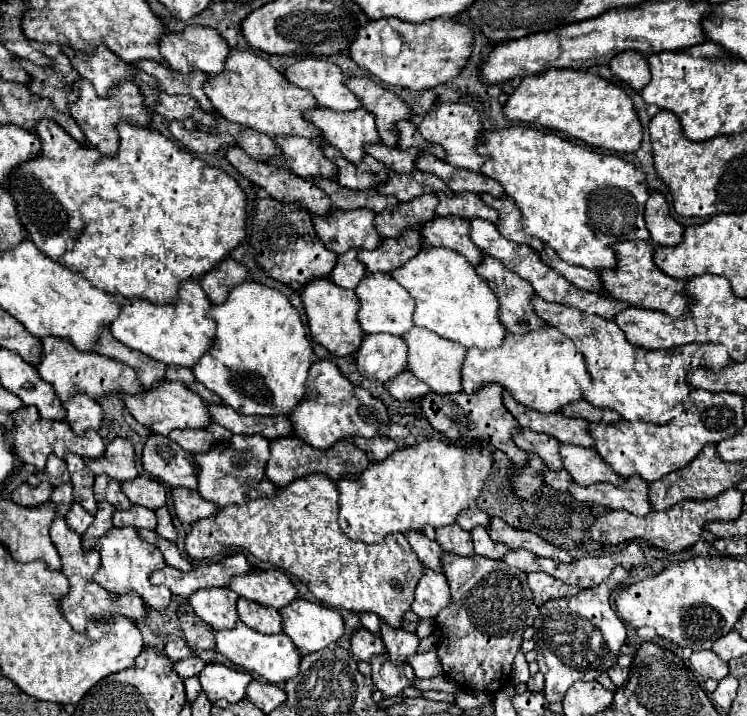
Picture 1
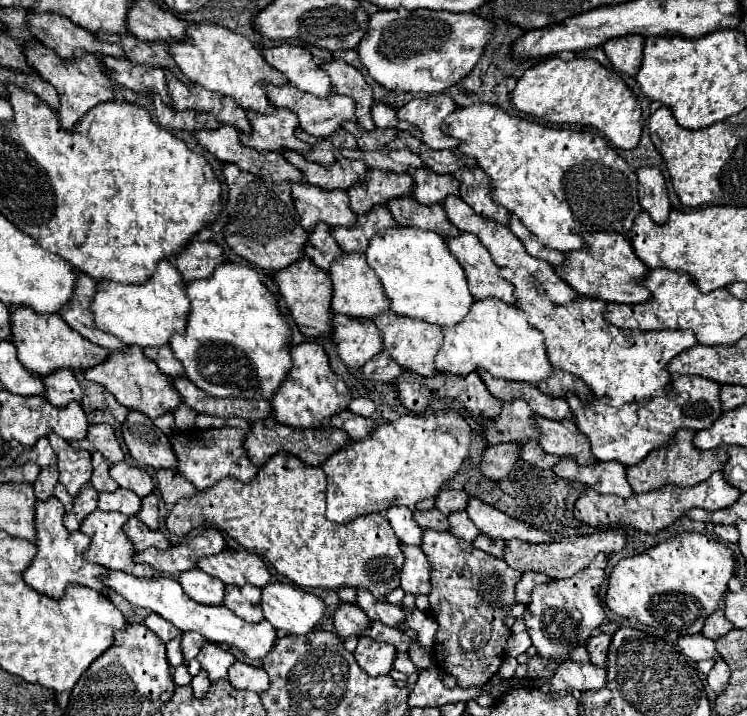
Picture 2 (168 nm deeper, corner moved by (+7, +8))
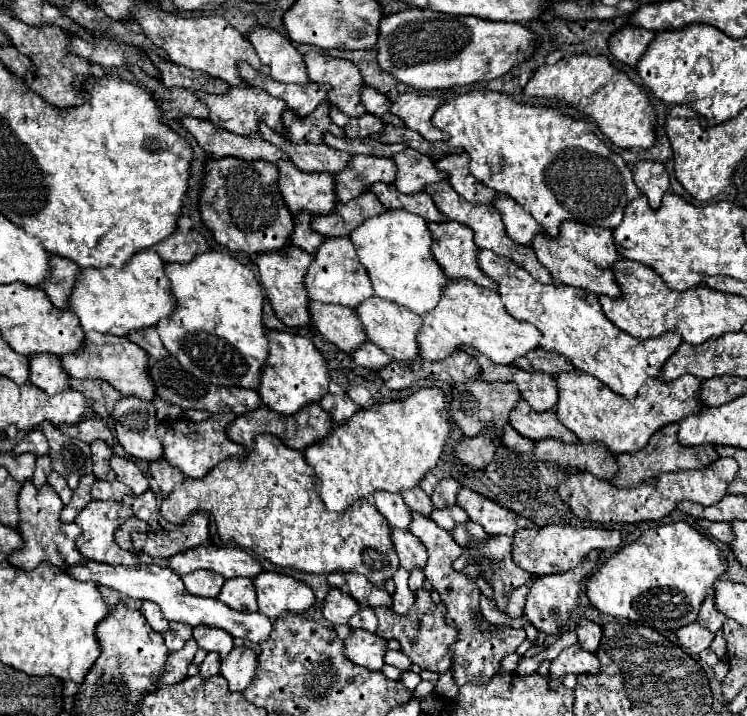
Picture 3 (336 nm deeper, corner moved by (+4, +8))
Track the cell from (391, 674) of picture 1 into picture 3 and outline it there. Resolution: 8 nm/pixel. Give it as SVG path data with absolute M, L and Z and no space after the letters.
M352 630L352 636L344 642L346 658L372 672L382 670L386 652L388 652L386 640L368 630Z

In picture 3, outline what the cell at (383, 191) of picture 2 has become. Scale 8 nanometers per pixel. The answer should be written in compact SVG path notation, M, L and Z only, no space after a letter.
M356 154L348 168L336 176L336 194L340 202L350 202L370 190L372 184L394 184L398 174L396 164L390 158L374 158Z

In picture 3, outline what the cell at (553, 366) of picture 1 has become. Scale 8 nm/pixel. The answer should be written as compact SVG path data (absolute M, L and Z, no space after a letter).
M450 280L444 294L446 296L440 300L438 308L428 312L428 316L422 316L424 326L420 330L420 356L424 360L444 360L462 346L472 346L480 354L488 356L494 364L510 366L540 346L542 336L534 324L508 316L498 292L480 288L466 280Z

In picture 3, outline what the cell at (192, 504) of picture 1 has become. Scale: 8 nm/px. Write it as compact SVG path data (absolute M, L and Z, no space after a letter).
M154 460L150 464L150 474L158 482L162 494L166 494L166 496L174 490L176 484L182 484L186 480L186 476L178 468L170 466L166 460Z

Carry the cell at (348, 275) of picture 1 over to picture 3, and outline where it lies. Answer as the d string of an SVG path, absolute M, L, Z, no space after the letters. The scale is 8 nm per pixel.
M300 212L300 216L294 216L294 220L296 220L296 232L292 232L292 244L306 250L308 254L316 254L326 238L312 230L310 226L312 216L308 216L308 212Z

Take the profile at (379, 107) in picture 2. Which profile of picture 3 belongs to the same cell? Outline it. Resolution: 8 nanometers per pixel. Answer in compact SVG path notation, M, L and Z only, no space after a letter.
M364 86L362 102L366 106L366 112L370 112L370 114L374 114L378 118L386 118L390 114L390 100L384 94L380 94L378 90L374 90L374 88Z

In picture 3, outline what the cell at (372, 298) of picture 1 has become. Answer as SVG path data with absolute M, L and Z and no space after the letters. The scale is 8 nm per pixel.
M326 238L326 242L314 254L314 262L308 268L306 288L310 300L320 300L326 304L342 304L348 308L356 308L364 300L374 296L370 276L362 266L362 262L358 260L358 254L350 238Z

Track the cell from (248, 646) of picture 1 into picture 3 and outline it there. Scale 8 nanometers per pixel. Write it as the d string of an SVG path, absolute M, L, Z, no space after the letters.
M88 560L88 564L78 566L78 568L68 568L68 574L76 580L92 580L98 586L108 586L118 590L124 598L134 598L134 600L150 600L154 604L160 606L162 614L166 620L170 622L184 622L192 628L196 626L210 626L210 628L222 628L226 630L230 636L238 636L244 638L246 642L254 642L254 644L262 644L264 640L268 640L270 632L272 632L272 622L266 616L260 616L260 612L254 614L240 614L228 606L224 606L220 600L204 600L200 596L192 596L190 592L186 592L182 588L182 578L170 570L170 568L162 568L158 564L142 564L138 568L128 568L128 566L108 566L108 564L100 564L94 560Z

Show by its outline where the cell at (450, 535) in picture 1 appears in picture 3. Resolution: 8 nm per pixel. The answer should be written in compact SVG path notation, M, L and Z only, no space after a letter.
M412 488L412 492L404 492L402 498L404 498L404 502L410 506L412 512L418 512L418 514L430 518L434 506L432 506L432 500L424 494L422 488Z

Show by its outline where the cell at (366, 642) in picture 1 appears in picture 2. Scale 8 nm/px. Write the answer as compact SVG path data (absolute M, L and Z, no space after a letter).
M341 602L339 608L333 612L333 626L341 638L347 638L351 634L359 636L361 630L369 626L369 618L355 604Z

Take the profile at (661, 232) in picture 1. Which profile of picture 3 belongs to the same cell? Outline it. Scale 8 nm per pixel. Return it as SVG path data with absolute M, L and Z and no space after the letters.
M638 162L636 168L632 170L634 174L634 182L640 188L640 192L648 198L650 206L654 210L660 208L662 196L670 190L670 180L668 180L668 172L660 162Z

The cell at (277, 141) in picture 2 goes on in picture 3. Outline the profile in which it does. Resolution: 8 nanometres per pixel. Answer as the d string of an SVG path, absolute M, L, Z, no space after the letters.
M230 88L224 96L214 96L214 94L204 94L204 92L196 92L196 96L208 106L210 110L210 120L214 124L218 124L220 128L240 134L240 136L256 136L260 134L260 122L268 124L274 132L280 132L282 136L288 136L284 124L282 124L282 112L286 110L286 102L280 98L270 96L268 92L260 90L260 88Z

